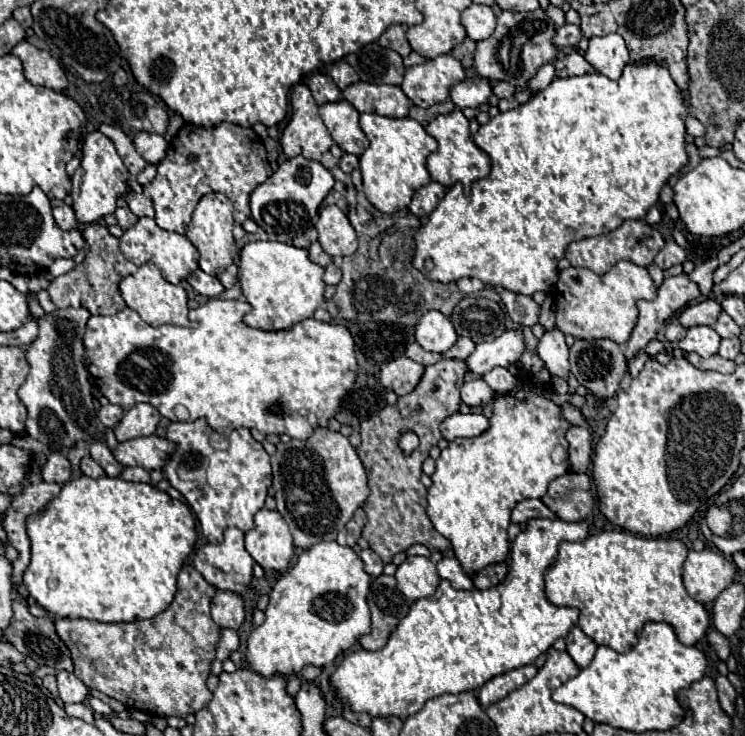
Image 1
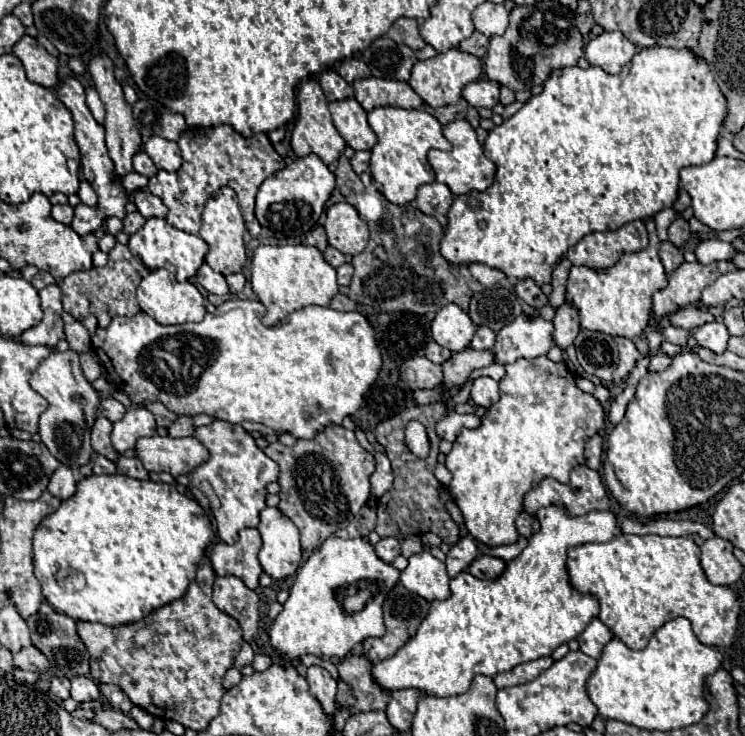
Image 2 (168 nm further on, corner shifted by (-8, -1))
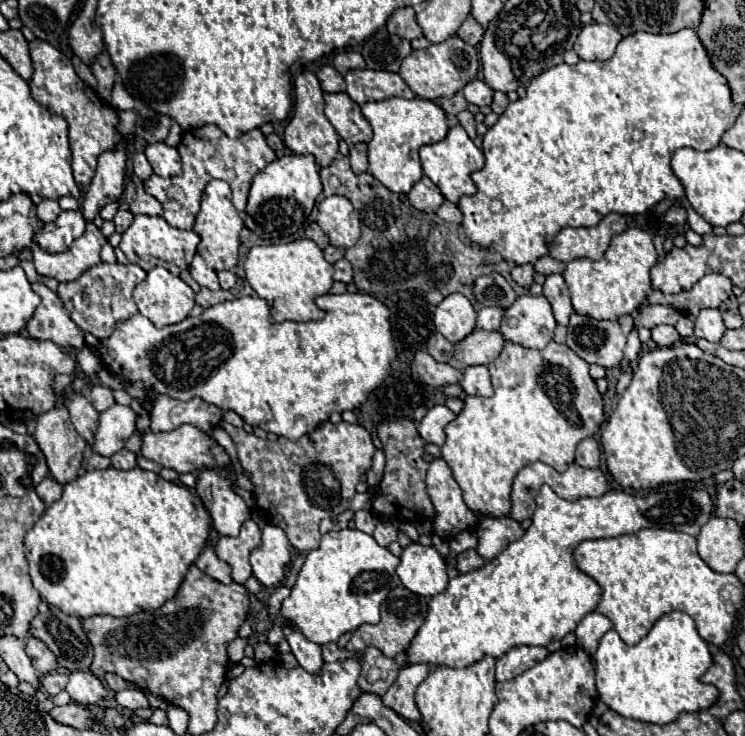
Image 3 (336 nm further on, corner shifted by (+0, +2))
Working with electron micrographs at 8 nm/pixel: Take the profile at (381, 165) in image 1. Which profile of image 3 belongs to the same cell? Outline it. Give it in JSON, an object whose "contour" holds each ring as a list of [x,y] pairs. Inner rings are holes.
{"contour":[[[390,97],[384,101],[370,101],[362,105],[362,115],[372,125],[374,137],[368,143],[370,175],[378,179],[392,193],[408,193],[422,177],[418,149],[426,143],[438,143],[448,133],[446,113],[428,99],[400,99]]]}

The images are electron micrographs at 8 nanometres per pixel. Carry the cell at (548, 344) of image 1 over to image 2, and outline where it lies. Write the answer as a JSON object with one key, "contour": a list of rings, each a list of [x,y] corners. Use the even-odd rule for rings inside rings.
{"contour":[[[564,302],[562,306],[556,308],[556,316],[554,316],[554,340],[560,348],[568,348],[574,338],[580,332],[580,320],[578,320],[578,312],[576,306],[570,302]]]}

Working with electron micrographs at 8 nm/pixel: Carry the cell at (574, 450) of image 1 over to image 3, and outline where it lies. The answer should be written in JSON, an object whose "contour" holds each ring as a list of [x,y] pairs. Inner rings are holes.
{"contour":[[[588,437],[580,441],[576,449],[576,463],[580,467],[598,467],[600,465],[600,445],[596,443],[596,439]]]}

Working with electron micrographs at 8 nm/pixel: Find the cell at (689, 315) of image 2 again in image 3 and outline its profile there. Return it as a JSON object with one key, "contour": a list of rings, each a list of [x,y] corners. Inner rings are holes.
{"contour":[[[642,305],[640,313],[634,317],[634,323],[638,327],[646,327],[646,329],[654,329],[656,325],[676,325],[678,319],[682,317],[682,313],[678,313],[676,309],[670,309],[666,305]]]}

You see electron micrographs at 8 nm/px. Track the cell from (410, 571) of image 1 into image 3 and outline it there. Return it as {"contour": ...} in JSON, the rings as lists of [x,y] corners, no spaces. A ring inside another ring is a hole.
{"contour":[[[418,543],[404,547],[396,575],[406,589],[422,597],[438,595],[448,585],[444,557],[434,547],[424,547]]]}

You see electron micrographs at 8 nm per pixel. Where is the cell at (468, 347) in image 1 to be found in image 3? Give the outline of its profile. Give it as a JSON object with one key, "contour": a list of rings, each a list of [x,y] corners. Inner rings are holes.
{"contour":[[[484,307],[484,309],[480,309],[478,311],[478,319],[476,319],[476,329],[498,331],[502,315],[504,315],[504,309],[498,309],[498,307]]]}

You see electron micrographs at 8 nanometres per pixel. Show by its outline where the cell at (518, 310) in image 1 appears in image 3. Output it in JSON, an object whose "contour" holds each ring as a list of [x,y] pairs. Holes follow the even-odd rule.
{"contour":[[[516,265],[514,269],[512,269],[512,279],[520,285],[520,287],[524,287],[524,289],[528,289],[532,283],[534,283],[534,267],[532,265]]]}

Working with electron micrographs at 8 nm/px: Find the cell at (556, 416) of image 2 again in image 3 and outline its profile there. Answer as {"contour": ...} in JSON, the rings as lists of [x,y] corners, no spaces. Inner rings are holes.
{"contour":[[[506,341],[488,371],[494,395],[464,399],[462,413],[446,425],[442,459],[450,465],[472,513],[508,517],[512,481],[518,471],[542,461],[562,473],[568,463],[574,463],[576,445],[596,435],[604,421],[602,395],[588,373],[588,363],[566,345],[554,341],[540,351]],[[554,373],[566,375],[566,383],[546,381]]]}

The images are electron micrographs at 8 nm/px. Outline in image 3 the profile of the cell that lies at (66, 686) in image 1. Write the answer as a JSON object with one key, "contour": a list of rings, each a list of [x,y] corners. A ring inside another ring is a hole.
{"contour":[[[90,671],[70,673],[70,681],[66,685],[66,691],[72,697],[72,701],[76,701],[80,705],[94,705],[106,695],[106,687]]]}

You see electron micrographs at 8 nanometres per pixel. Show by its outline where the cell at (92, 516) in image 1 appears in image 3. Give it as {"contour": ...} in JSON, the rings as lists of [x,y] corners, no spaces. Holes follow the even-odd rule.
{"contour":[[[108,467],[104,471],[88,471],[88,473],[80,475],[78,479],[66,483],[60,501],[48,505],[48,509],[38,519],[38,523],[26,533],[24,547],[26,547],[26,561],[30,565],[30,577],[32,577],[34,587],[44,597],[44,601],[58,607],[66,615],[74,615],[74,617],[80,617],[80,619],[92,617],[92,615],[128,617],[128,615],[134,615],[134,613],[140,613],[140,611],[154,611],[154,609],[162,607],[168,599],[172,599],[176,595],[180,583],[184,581],[184,575],[186,575],[188,567],[196,561],[196,557],[200,555],[200,551],[206,545],[206,539],[208,539],[208,533],[210,533],[210,523],[212,523],[210,513],[206,511],[206,507],[202,505],[202,501],[200,501],[200,497],[196,493],[188,491],[182,485],[168,483],[156,473],[144,471],[140,467],[130,469],[130,471],[118,471],[114,467]]]}

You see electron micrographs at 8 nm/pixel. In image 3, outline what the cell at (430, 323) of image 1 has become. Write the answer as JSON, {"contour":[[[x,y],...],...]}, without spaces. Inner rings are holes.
{"contour":[[[460,293],[448,295],[434,311],[434,327],[450,343],[458,343],[470,335],[474,331],[474,323],[476,311],[472,303]]]}

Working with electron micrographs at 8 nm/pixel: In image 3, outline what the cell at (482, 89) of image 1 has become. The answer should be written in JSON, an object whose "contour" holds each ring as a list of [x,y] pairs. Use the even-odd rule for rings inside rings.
{"contour":[[[474,79],[470,81],[464,89],[462,89],[464,97],[468,103],[474,103],[478,107],[484,107],[484,105],[490,105],[492,103],[492,89],[482,81],[482,79]]]}

